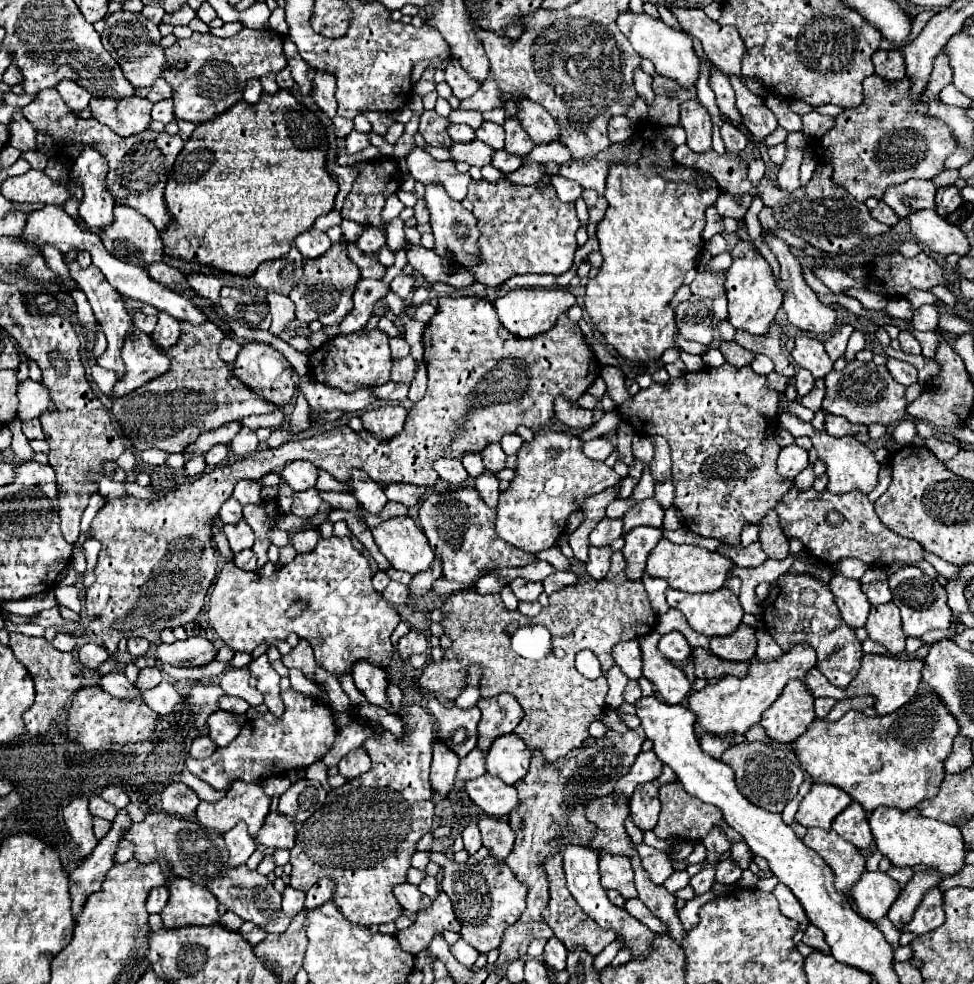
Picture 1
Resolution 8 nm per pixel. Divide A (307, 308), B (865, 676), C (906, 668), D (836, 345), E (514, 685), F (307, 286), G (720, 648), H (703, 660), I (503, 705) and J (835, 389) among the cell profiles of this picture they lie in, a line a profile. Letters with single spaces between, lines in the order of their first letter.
A F
B C
D
E
G
H
I
J

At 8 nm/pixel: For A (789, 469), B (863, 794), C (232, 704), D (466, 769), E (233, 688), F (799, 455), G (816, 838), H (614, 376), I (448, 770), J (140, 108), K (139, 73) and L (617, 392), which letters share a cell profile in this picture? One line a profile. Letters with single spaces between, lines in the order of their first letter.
A F
B
C
D
E
G
H L
I
J
K

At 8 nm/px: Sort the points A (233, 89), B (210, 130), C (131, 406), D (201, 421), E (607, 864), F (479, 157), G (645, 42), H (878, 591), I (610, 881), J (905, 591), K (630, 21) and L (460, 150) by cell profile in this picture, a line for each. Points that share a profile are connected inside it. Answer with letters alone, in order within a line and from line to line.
A
B
C D
E I
F L
G K
H
J

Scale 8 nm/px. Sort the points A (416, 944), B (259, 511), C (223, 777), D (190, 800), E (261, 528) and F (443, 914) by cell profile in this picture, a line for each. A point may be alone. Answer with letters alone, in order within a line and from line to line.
A F
B E
C
D

